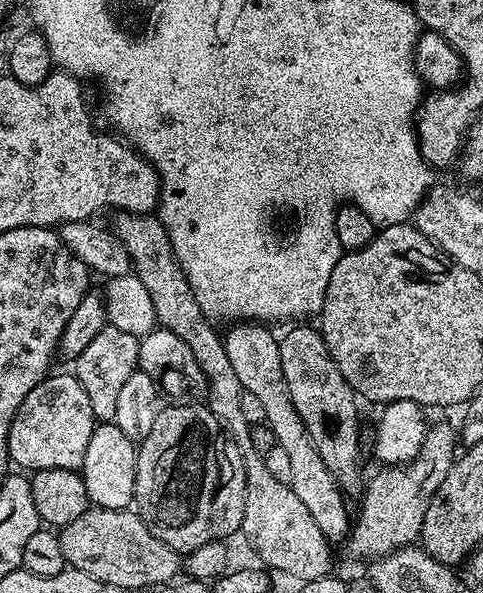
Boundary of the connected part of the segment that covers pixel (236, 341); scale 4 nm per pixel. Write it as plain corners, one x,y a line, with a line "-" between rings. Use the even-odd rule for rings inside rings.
238,321
230,332
225,332
224,342
228,361
232,361
232,369
236,369
236,377
240,377
243,391
256,393
262,403
266,426
272,429
274,442
284,453
288,453
292,477
291,489
300,497
300,502
312,513
312,521
320,525
320,533
324,533
331,541
345,540
352,530
352,511
346,508
347,496
342,494
337,481
328,473
328,465
320,461
320,453
310,439
304,421
300,421
300,413
296,413
296,405
292,405
292,397
288,393
288,381
284,381
284,365
280,365
280,349
276,335
268,331
258,321

